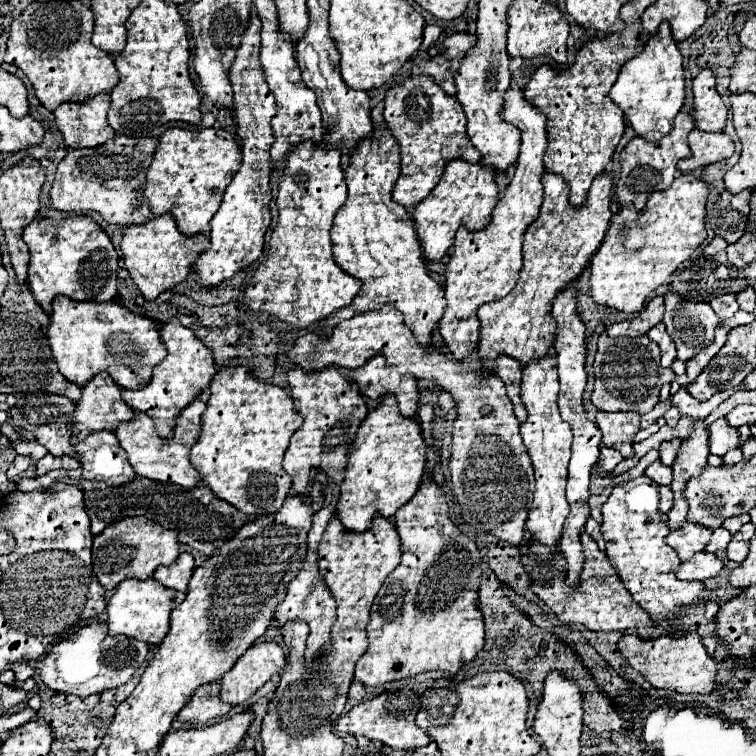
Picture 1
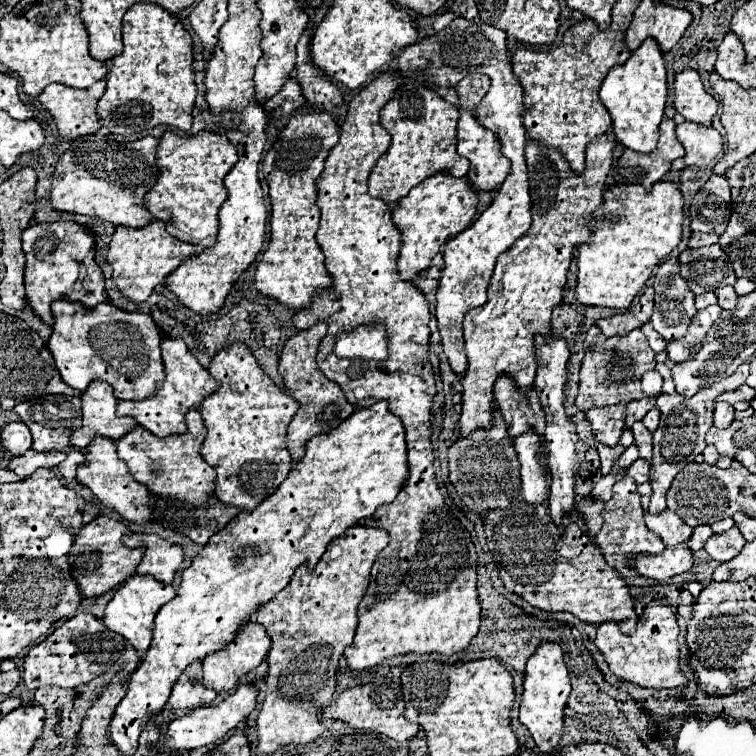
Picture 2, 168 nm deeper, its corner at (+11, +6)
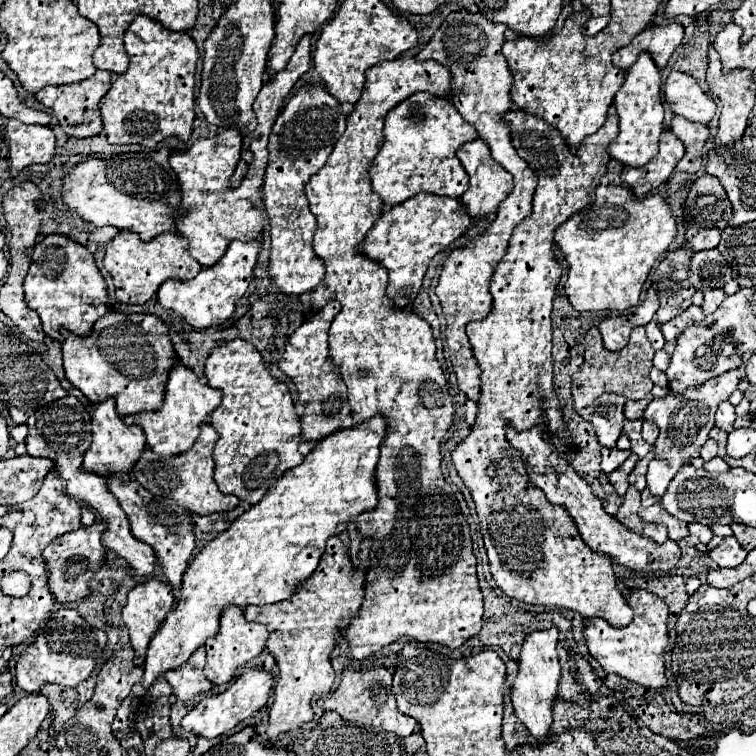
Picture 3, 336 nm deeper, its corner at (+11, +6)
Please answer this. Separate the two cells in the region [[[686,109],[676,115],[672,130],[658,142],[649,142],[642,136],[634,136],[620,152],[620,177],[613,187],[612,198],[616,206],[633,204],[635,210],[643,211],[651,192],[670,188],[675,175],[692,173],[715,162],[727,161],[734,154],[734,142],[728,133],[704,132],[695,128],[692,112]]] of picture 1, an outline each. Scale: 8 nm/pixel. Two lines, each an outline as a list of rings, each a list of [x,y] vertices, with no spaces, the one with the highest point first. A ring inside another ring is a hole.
[[[684,109],[676,115],[671,132],[658,142],[649,142],[642,136],[636,135],[624,146],[619,155],[620,177],[612,193],[613,202],[614,204],[618,202],[616,205],[618,208],[633,204],[635,210],[641,212],[651,192],[670,188],[675,175],[678,174],[677,163],[691,155],[688,133],[695,128],[695,125],[692,112],[688,111],[686,114],[686,111]]]
[[[693,128],[688,133],[691,155],[677,163],[678,173],[692,173],[715,162],[727,161],[734,154],[734,142],[728,133],[704,132]]]

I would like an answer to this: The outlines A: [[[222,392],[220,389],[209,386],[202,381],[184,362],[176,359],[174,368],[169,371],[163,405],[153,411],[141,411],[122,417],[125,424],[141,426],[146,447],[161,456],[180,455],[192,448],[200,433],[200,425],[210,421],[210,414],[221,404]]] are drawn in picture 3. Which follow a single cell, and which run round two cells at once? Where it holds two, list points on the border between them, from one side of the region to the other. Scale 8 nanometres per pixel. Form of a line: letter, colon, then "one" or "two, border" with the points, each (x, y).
A: one

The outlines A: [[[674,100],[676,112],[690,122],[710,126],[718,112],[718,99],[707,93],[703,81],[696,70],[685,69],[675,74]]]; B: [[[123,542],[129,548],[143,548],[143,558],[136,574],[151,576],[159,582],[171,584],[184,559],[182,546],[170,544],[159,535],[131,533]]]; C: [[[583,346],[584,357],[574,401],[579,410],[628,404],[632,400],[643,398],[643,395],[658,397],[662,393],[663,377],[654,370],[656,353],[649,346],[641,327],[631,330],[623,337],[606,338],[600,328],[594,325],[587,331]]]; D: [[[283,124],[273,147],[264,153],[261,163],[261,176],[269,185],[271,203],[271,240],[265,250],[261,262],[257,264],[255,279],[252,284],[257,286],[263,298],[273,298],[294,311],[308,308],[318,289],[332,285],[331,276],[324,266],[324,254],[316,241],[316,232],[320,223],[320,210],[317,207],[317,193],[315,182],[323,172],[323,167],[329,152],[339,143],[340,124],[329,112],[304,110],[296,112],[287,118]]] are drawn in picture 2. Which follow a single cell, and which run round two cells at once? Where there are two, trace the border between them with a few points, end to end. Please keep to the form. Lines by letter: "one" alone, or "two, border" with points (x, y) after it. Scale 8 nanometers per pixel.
A: one
B: one
C: two, border (653, 369), (648, 370), (641, 377), (641, 389), (644, 394)
D: one

